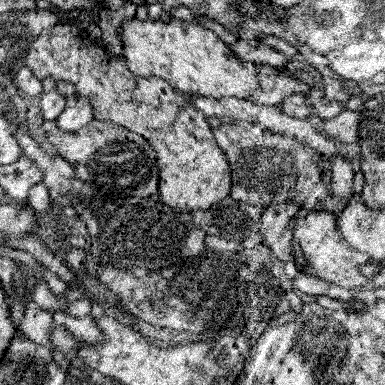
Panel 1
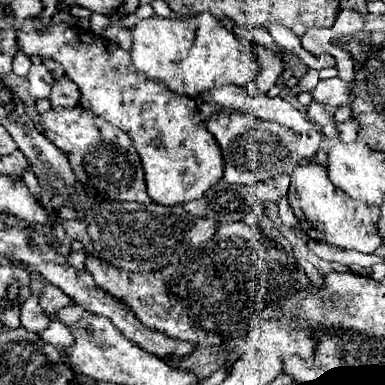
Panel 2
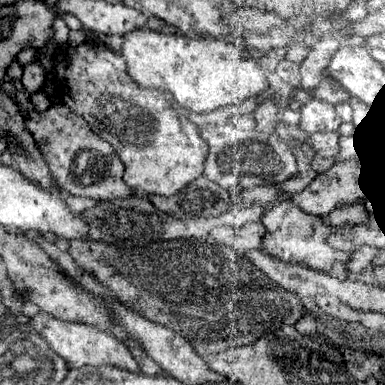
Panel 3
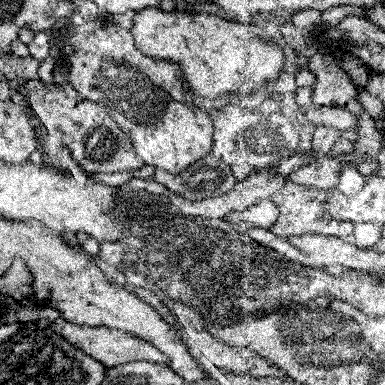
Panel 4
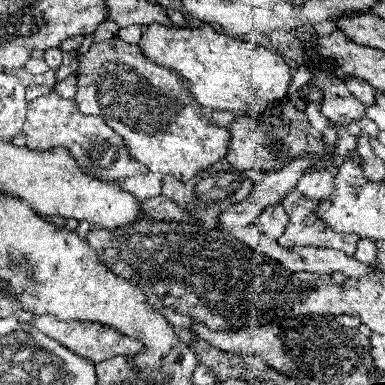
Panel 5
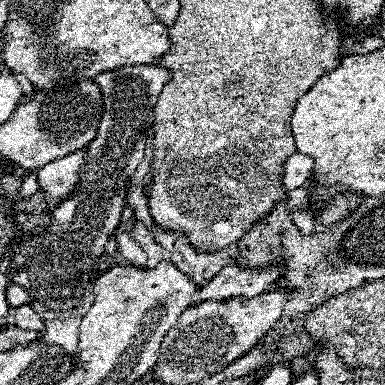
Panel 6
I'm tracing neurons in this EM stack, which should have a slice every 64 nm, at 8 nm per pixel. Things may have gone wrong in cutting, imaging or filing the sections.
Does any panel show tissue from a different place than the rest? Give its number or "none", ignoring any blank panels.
6

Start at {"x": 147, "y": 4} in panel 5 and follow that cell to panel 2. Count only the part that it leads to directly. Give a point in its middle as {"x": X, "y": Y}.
{"x": 102, "y": 0}

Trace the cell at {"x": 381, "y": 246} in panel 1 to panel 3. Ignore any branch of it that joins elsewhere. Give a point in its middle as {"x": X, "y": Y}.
{"x": 346, "y": 183}

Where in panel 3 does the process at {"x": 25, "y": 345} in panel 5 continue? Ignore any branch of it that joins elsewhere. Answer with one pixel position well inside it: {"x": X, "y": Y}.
{"x": 9, "y": 363}

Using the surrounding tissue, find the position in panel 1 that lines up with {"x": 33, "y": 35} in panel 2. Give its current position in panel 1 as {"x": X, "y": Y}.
{"x": 50, "y": 51}

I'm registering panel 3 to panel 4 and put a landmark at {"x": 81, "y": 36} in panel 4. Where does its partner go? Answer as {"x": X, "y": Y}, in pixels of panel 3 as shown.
{"x": 76, "y": 61}

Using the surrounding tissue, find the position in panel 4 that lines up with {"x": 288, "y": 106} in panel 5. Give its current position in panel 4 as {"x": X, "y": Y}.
{"x": 279, "y": 96}

